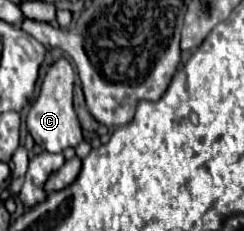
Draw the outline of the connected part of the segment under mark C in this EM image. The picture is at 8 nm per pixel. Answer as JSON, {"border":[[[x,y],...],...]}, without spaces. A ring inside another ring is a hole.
{"border":[[[59,57],[53,65],[47,67],[45,79],[41,83],[39,95],[29,107],[27,119],[29,119],[29,133],[35,139],[35,143],[51,153],[59,153],[65,147],[77,147],[81,141],[81,125],[77,121],[75,109],[73,109],[73,81],[75,81],[75,71],[69,65],[67,59]]]}

